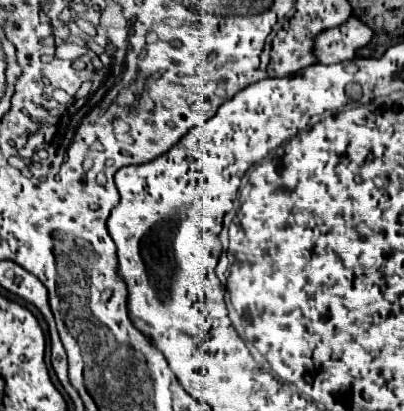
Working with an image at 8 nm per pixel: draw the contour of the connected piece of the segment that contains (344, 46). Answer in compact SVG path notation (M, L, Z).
M349 17L347 25L341 25L339 29L327 29L315 39L315 55L319 57L319 63L331 65L349 61L355 57L355 51L359 47L369 45L373 37L373 31L363 25L357 17Z

